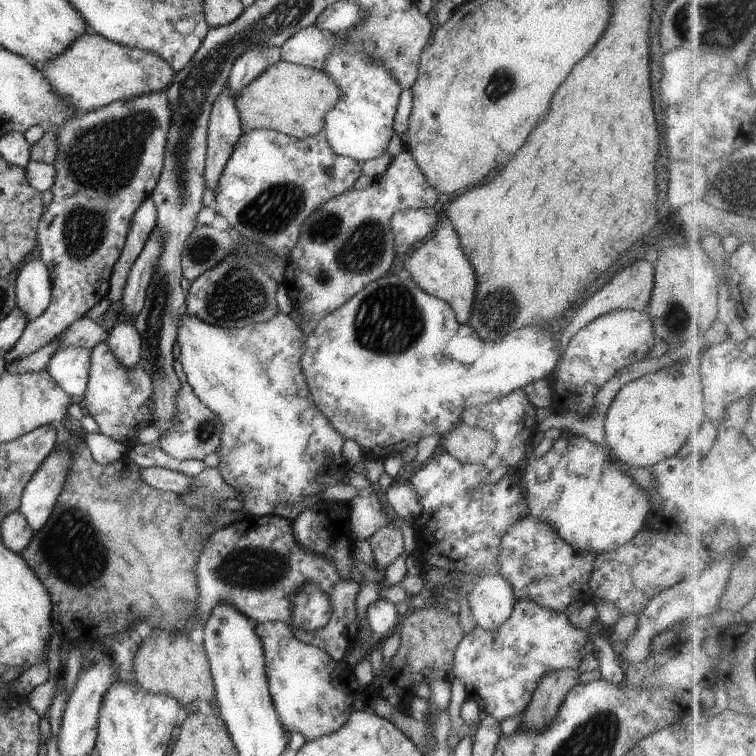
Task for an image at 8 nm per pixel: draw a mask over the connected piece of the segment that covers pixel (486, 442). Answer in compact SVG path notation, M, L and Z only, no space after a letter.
M459 422L443 436L441 444L442 450L461 464L478 465L484 464L494 452L495 438L486 430Z

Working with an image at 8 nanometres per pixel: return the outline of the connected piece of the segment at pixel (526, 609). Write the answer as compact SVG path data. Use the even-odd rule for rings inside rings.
M517 600L510 618L502 626L498 626L498 630L488 631L475 627L462 638L454 654L450 679L458 678L465 684L466 699L473 699L479 705L483 716L491 715L502 723L506 718L518 716L526 709L542 676L558 670L581 670L584 656L592 651L590 634L594 636L594 632L602 632L609 637L612 628L607 628L599 621L592 626L592 632L582 630L568 620L565 612L542 608L530 600Z

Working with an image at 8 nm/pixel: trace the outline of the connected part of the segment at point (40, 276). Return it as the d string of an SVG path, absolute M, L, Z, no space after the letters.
M29 257L18 270L14 284L17 308L28 318L38 318L52 300L52 284L43 260Z

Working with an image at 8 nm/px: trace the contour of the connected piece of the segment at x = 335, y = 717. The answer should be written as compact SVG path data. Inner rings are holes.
M284 622L256 623L256 636L260 636L264 648L268 692L285 731L302 734L311 742L342 728L354 710L357 691L365 690L353 681L349 668L341 661L334 662L320 648L297 640Z

